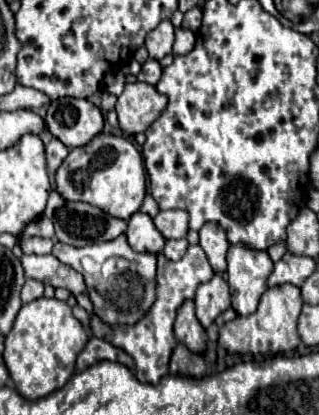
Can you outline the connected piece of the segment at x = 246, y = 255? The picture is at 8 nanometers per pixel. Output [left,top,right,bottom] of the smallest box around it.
[227,244,273,314]

